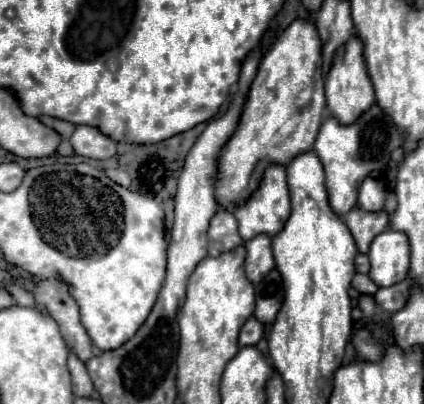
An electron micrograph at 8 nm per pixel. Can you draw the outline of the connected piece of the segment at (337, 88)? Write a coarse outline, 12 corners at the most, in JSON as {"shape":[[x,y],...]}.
{"shape":[[351,37],[325,81],[327,109],[341,125],[375,103],[363,45]]}

